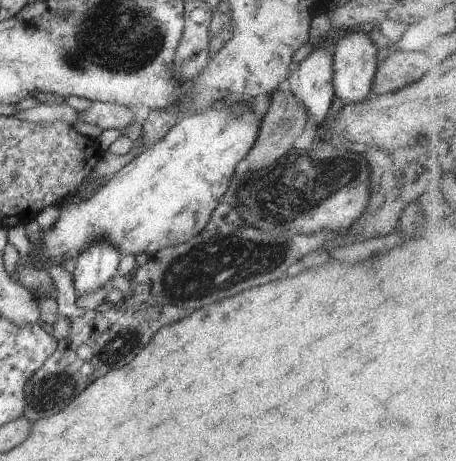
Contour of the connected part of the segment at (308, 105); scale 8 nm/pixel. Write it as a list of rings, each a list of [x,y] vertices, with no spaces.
[[[315,45],[309,55],[300,62],[298,70],[286,80],[286,88],[306,108],[306,114],[322,125],[331,112],[334,88],[334,62],[327,48]]]

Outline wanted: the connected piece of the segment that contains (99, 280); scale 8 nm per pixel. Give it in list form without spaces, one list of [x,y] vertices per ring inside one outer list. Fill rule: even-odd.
[[[96,240],[86,246],[70,268],[78,296],[108,288],[110,280],[118,274],[122,257],[120,250],[108,240]]]

